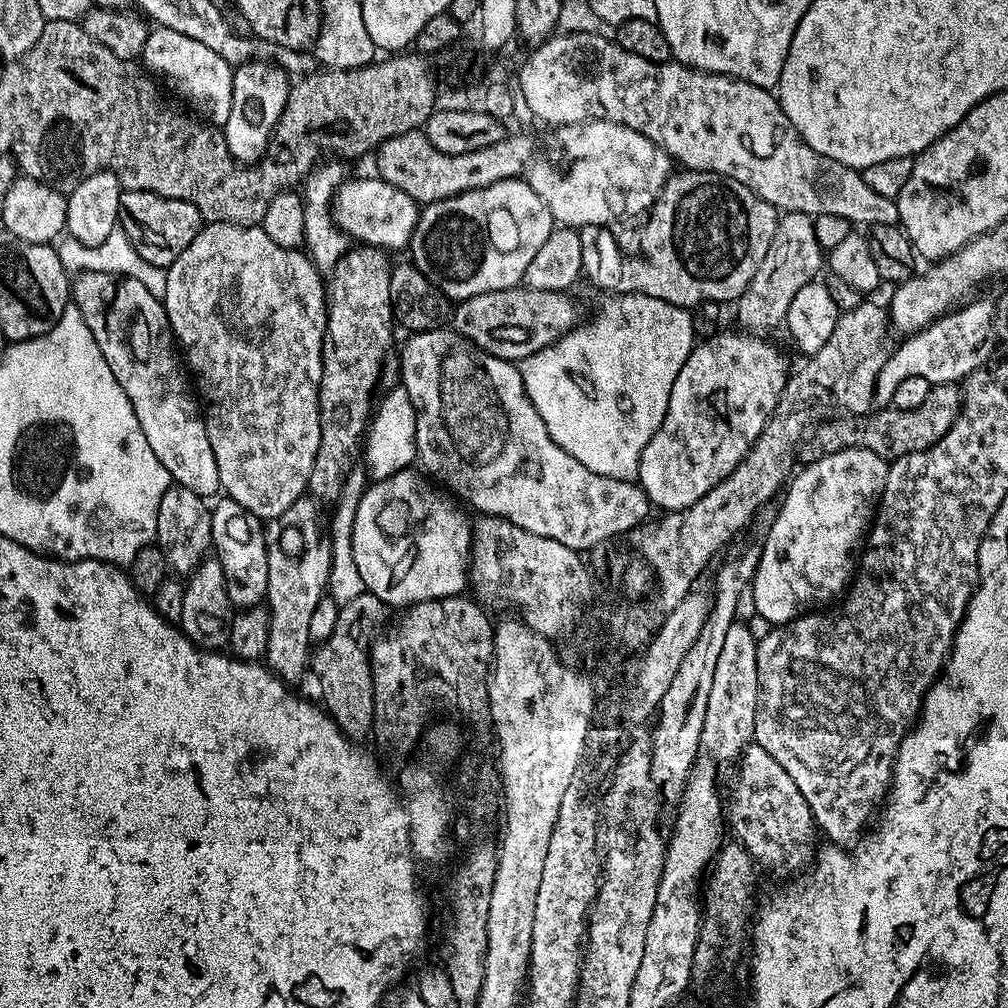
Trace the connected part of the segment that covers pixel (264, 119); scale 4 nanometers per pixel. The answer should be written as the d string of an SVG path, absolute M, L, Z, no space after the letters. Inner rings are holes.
M251 60L235 65L232 81L234 98L230 98L230 118L226 118L222 125L224 141L236 161L251 166L263 158L272 140L272 131L282 118L282 110L288 101L290 77L267 60Z

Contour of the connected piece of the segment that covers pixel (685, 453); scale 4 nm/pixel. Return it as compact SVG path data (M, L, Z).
M721 330L693 347L682 370L678 370L678 378L674 378L666 418L662 418L662 426L658 426L654 438L642 450L638 483L648 495L649 505L657 504L664 512L694 506L719 480L725 480L742 462L752 442L762 434L774 406L778 406L789 371L787 358L763 335L735 331Z

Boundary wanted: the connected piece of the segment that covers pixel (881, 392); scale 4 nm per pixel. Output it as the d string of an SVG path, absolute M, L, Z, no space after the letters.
M973 299L971 302L951 311L946 316L935 320L933 324L923 328L920 332L911 333L907 338L893 347L890 358L886 362L886 366L882 366L882 370L876 379L876 389L874 390L874 404L877 409L887 408L891 400L894 398L894 389L898 387L898 382L902 382L905 378L926 378L934 386L943 386L945 384L956 384L963 381L964 377L983 369L988 363L988 355L992 353L994 347L994 333L992 331L992 323L994 322L995 303L991 299L980 300Z

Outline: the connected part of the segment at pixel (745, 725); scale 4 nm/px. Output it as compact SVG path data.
M743 622L730 626L722 645L718 666L714 669L714 682L710 689L710 702L706 706L706 722L702 730L703 755L716 760L734 761L744 748L754 740L754 718L758 706L758 658L757 637Z

